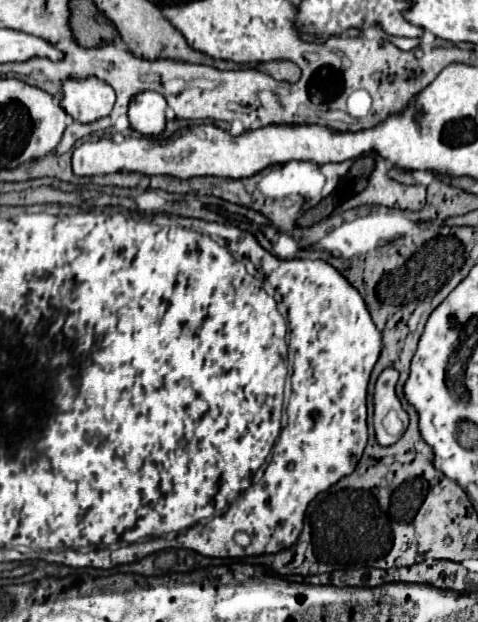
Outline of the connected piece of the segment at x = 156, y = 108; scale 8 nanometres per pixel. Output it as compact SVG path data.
M152 90L138 92L132 96L132 100L128 104L130 126L134 130L138 130L140 134L156 136L166 126L164 110L166 110L166 100L162 94L152 92Z

